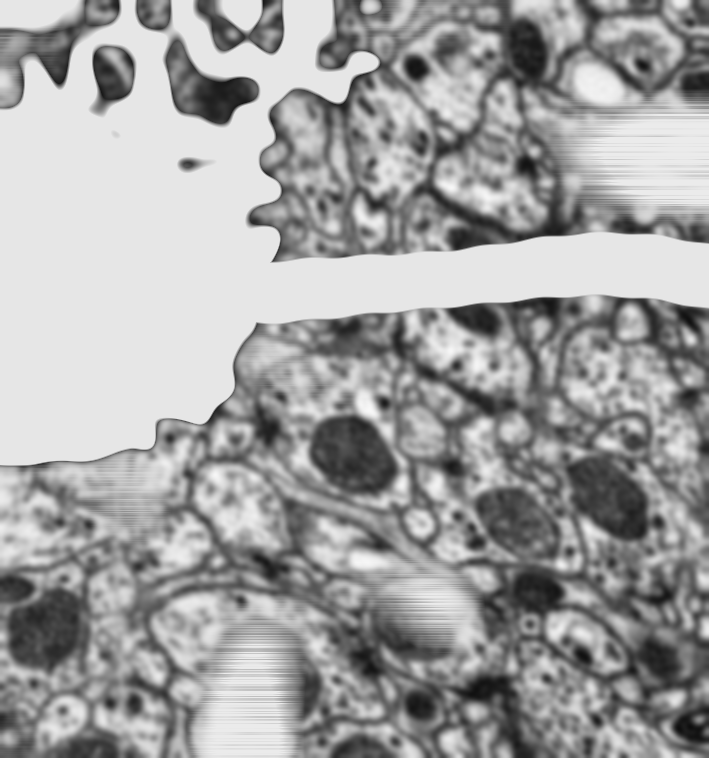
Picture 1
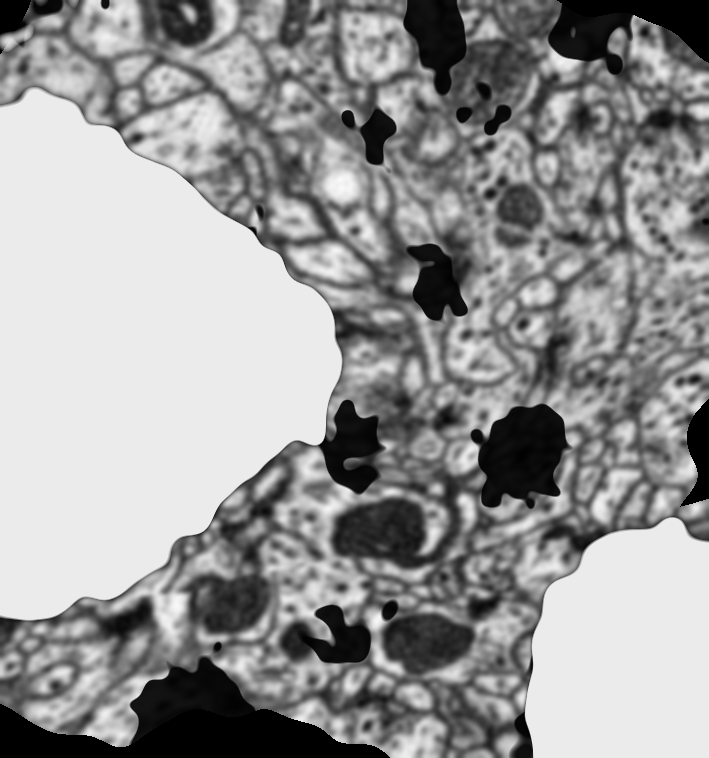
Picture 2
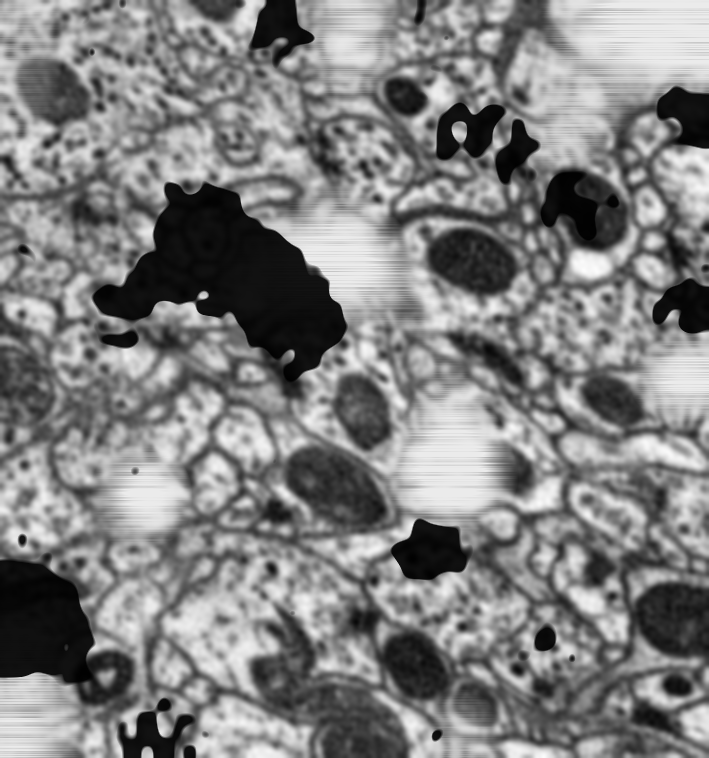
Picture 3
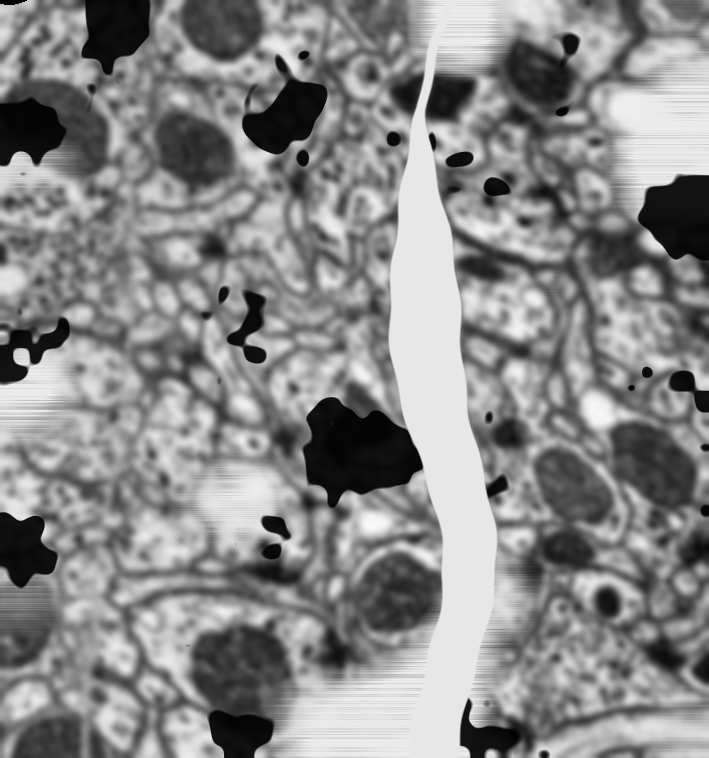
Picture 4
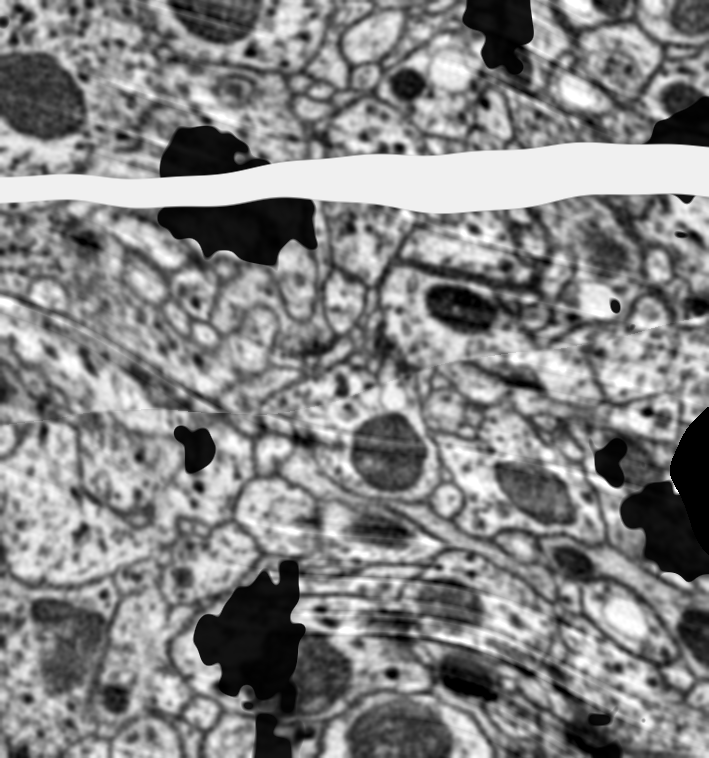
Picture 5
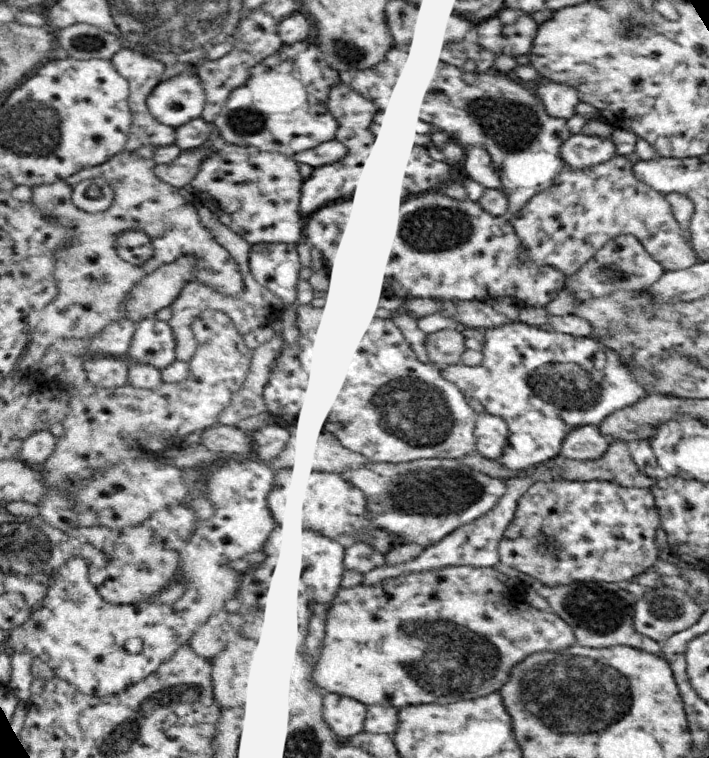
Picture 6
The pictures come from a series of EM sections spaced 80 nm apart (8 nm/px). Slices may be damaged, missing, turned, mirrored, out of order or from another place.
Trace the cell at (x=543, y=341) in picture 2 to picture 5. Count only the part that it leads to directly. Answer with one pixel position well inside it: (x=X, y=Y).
(x=196, y=294)

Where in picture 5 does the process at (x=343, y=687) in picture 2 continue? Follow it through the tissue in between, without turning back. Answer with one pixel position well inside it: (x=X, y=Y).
(x=651, y=316)

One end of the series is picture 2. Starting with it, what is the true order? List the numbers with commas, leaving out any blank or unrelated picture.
2, 3, 6, 5, 1, 4

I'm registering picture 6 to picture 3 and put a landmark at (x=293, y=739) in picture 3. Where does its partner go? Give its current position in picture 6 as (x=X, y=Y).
(x=484, y=712)

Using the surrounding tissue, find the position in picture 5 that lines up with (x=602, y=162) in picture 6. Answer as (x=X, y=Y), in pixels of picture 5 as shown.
(x=703, y=325)

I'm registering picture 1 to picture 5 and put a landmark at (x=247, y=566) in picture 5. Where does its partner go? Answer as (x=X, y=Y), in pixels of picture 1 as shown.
(x=210, y=548)

